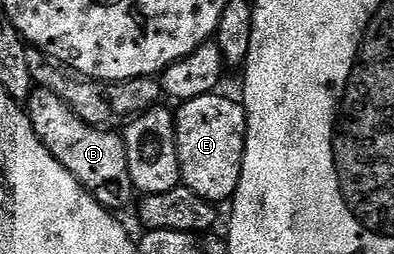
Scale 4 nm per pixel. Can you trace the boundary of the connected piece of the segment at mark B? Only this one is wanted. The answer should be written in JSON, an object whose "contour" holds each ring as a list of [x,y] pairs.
{"contour":[[[41,88],[31,89],[28,99],[28,113],[30,123],[38,139],[76,176],[76,180],[85,190],[90,191],[104,209],[119,212],[130,201],[136,198],[136,191],[132,184],[132,176],[128,176],[128,156],[122,143],[121,133],[110,128],[89,126],[60,96],[50,90]]]}

